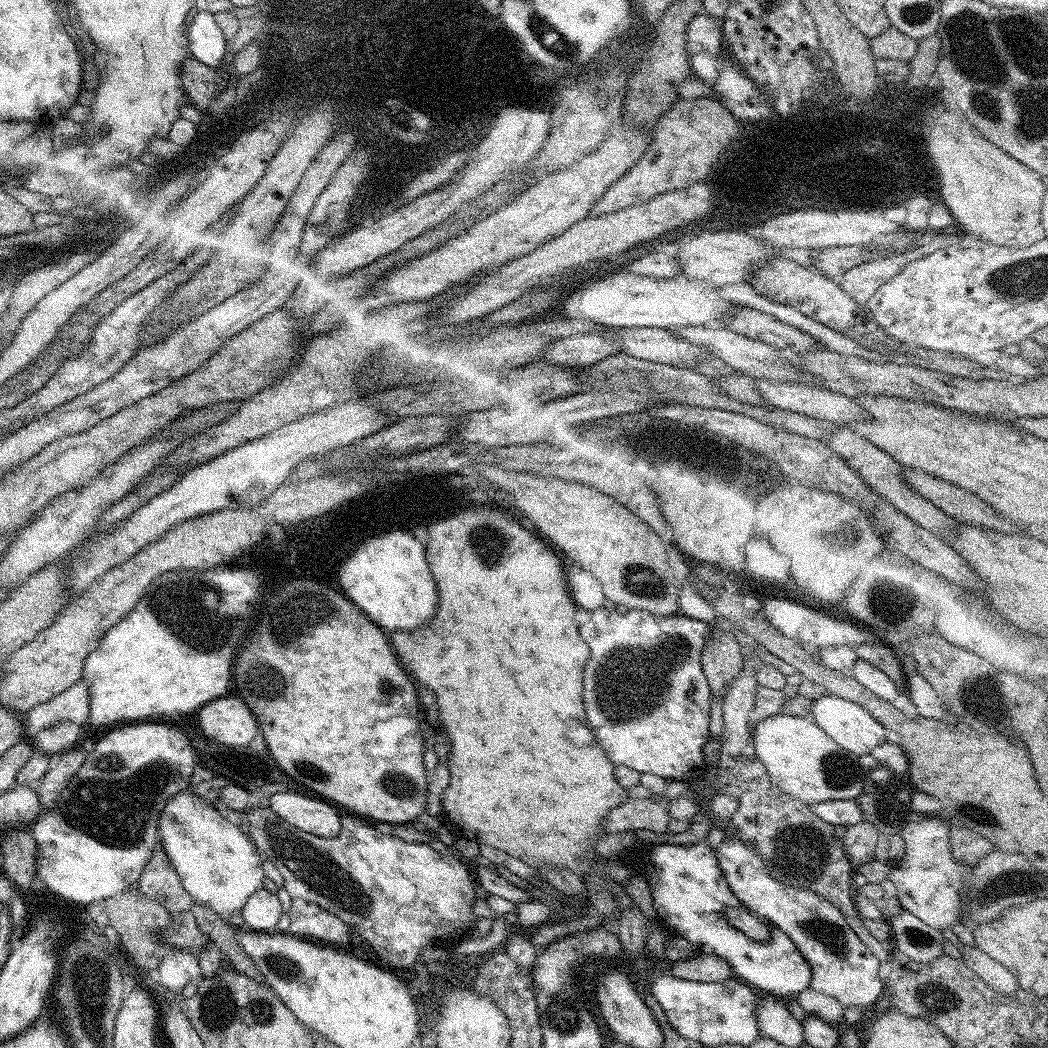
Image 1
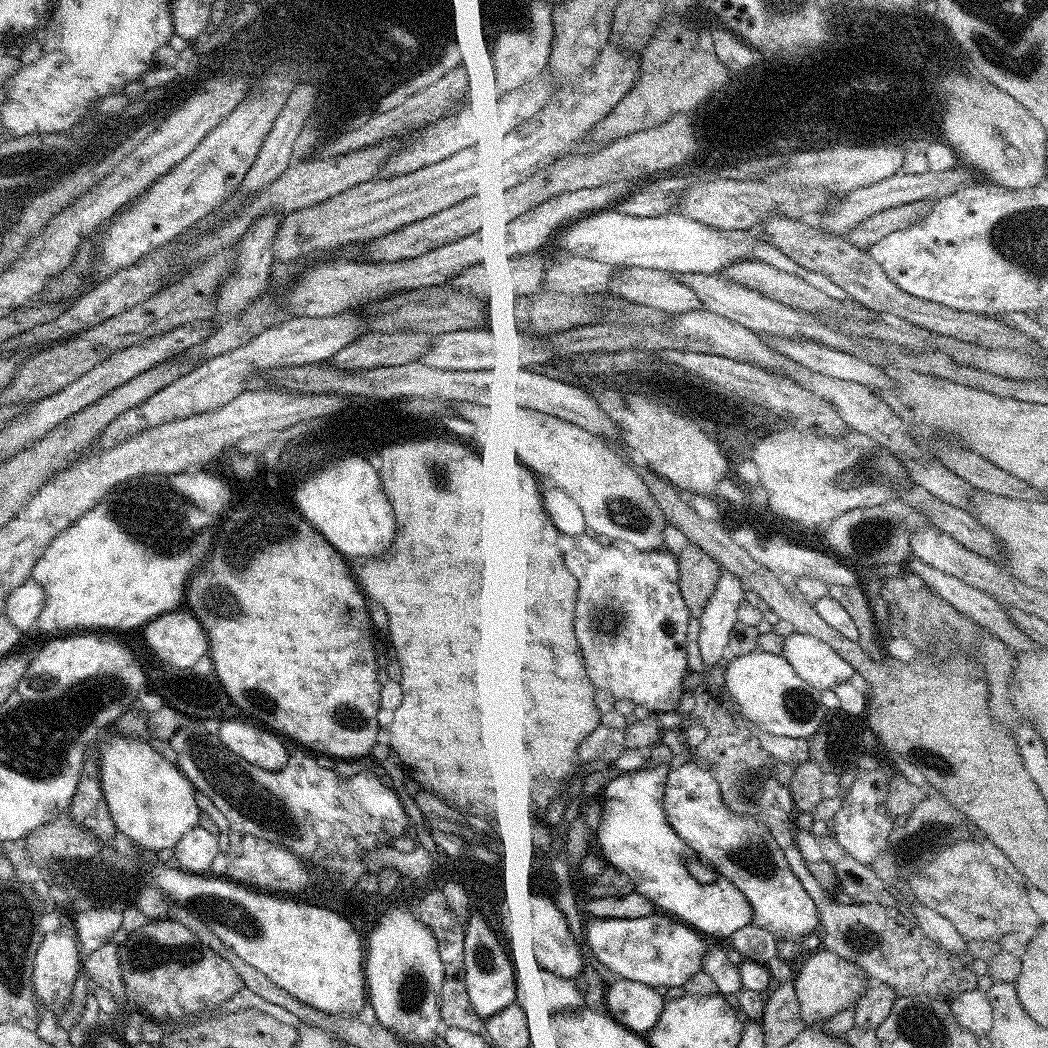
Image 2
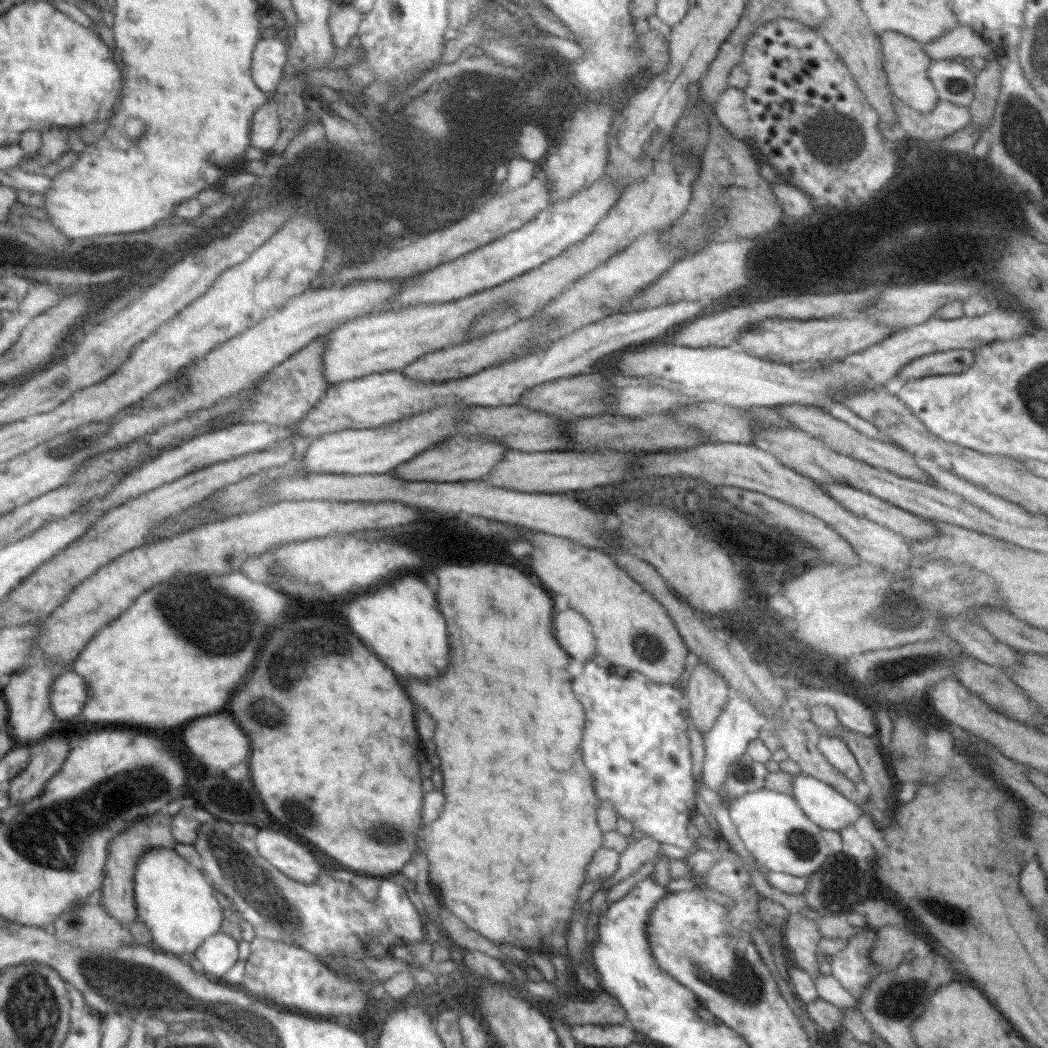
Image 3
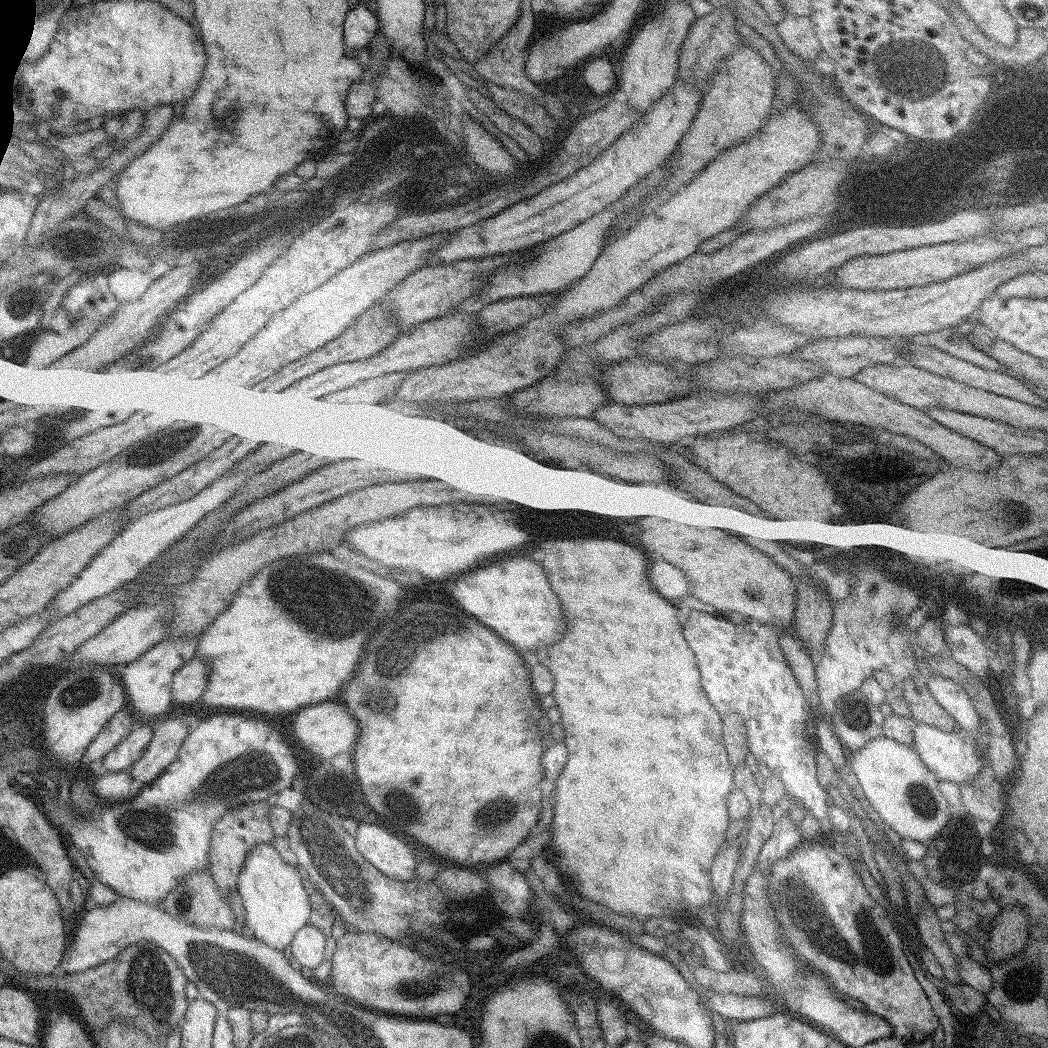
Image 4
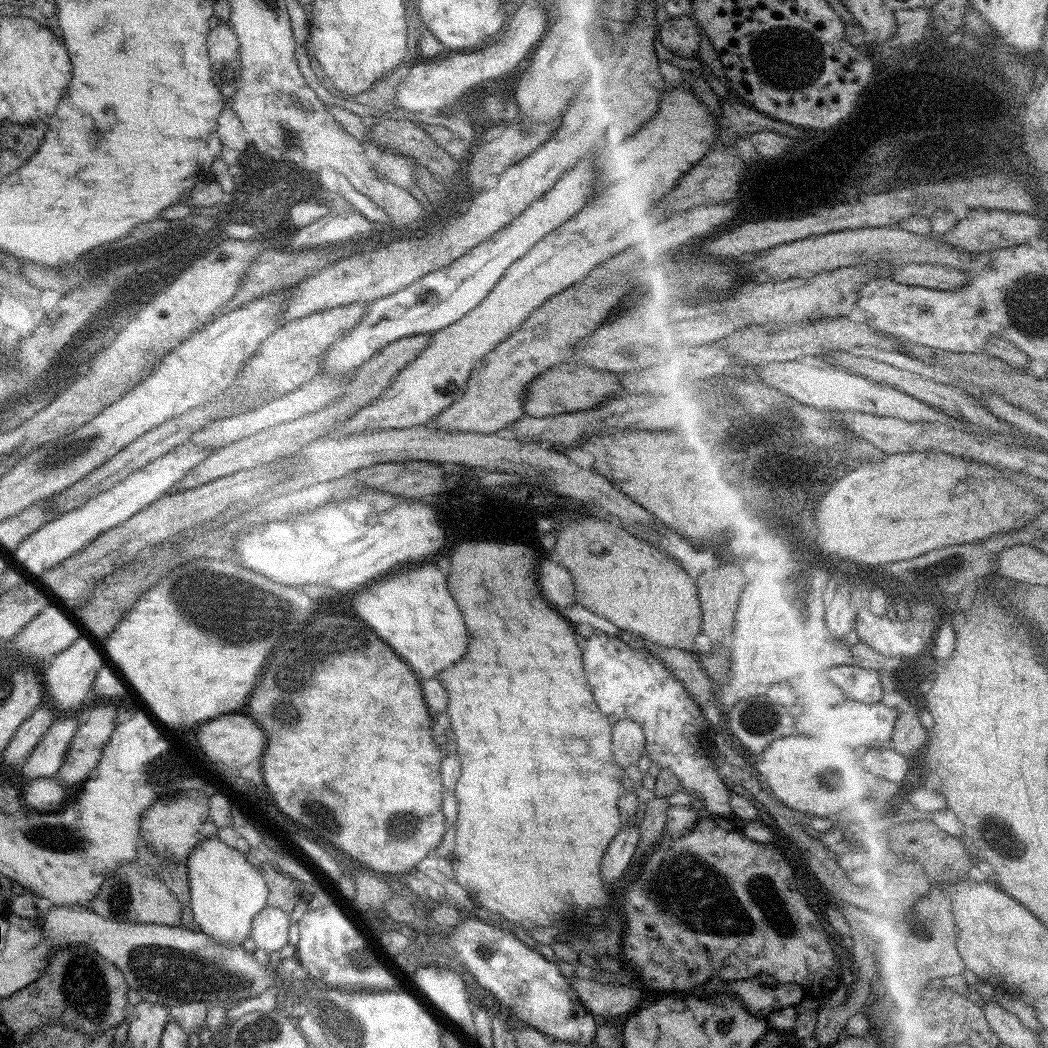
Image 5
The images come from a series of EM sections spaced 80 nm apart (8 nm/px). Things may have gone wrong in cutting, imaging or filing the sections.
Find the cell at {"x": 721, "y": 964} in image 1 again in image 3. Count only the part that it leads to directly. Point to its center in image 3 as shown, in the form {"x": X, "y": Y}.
{"x": 619, "y": 1037}

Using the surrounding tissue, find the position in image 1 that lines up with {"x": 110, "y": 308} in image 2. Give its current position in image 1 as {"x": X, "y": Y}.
{"x": 133, "y": 394}

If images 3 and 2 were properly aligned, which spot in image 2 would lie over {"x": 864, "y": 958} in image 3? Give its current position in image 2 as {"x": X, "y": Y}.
{"x": 867, "y": 817}

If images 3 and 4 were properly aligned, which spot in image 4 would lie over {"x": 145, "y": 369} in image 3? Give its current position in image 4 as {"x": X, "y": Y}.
{"x": 226, "y": 334}

